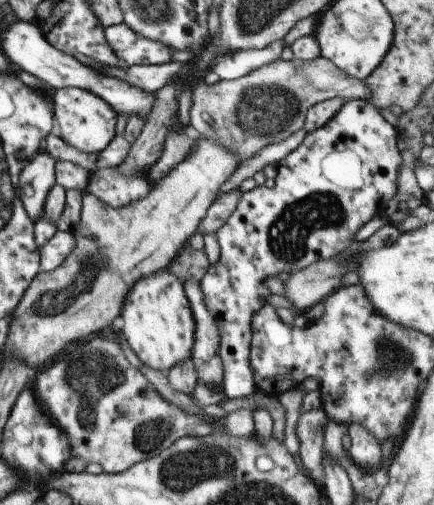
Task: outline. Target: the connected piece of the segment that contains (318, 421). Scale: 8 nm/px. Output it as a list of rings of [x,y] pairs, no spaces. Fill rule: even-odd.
[[[323,409],[300,412],[296,422],[300,461],[314,485],[322,485],[323,465],[320,465],[320,459],[323,453],[323,431],[327,422]]]

